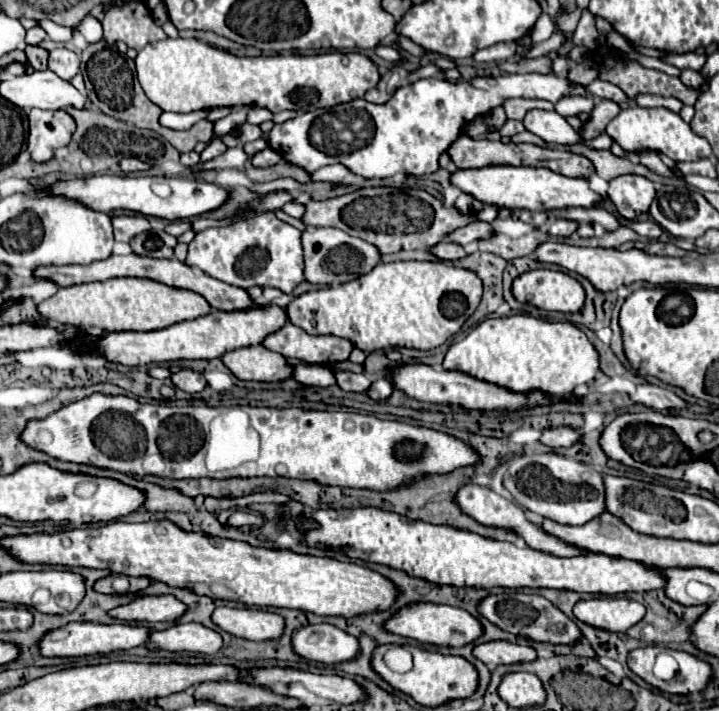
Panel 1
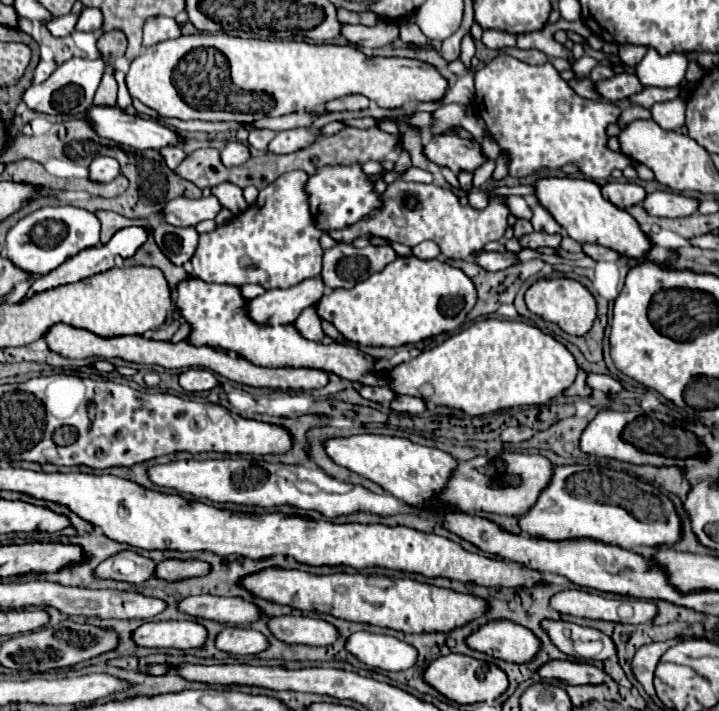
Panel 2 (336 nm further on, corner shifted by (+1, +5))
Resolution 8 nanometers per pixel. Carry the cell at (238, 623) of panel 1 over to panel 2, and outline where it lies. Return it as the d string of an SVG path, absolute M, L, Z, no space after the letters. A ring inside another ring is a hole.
M294 615L270 617L268 629L276 639L284 643L330 645L338 639L338 631L330 623L314 617L294 617Z

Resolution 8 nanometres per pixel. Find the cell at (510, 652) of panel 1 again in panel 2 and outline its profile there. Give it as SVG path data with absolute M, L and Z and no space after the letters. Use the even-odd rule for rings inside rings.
M548 661L538 669L538 675L542 679L562 681L566 685L584 685L584 683L602 683L604 671L584 663L584 661Z

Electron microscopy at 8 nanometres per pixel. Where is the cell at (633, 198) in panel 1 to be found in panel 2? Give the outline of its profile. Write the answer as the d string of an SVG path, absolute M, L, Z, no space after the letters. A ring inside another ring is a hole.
M610 181L602 187L602 195L620 209L628 209L646 199L644 187L630 181Z

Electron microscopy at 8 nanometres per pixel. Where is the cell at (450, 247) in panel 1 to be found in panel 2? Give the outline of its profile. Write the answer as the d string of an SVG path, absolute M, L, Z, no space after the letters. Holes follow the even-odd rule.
M480 251L474 255L474 263L484 267L486 271L502 271L516 263L516 257L512 253L496 253L496 251Z

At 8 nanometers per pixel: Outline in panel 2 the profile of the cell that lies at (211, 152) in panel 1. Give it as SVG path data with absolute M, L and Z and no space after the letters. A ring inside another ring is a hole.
M230 141L230 143L226 143L226 147L220 151L220 159L222 159L222 163L224 163L226 167L240 165L240 163L244 163L248 157L250 157L250 151L248 151L248 147L246 147L244 143L240 143L240 141Z

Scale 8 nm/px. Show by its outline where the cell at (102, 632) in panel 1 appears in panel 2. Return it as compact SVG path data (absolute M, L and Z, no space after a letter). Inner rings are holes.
M146 621L132 633L132 639L142 647L190 649L202 647L206 629L196 621Z

